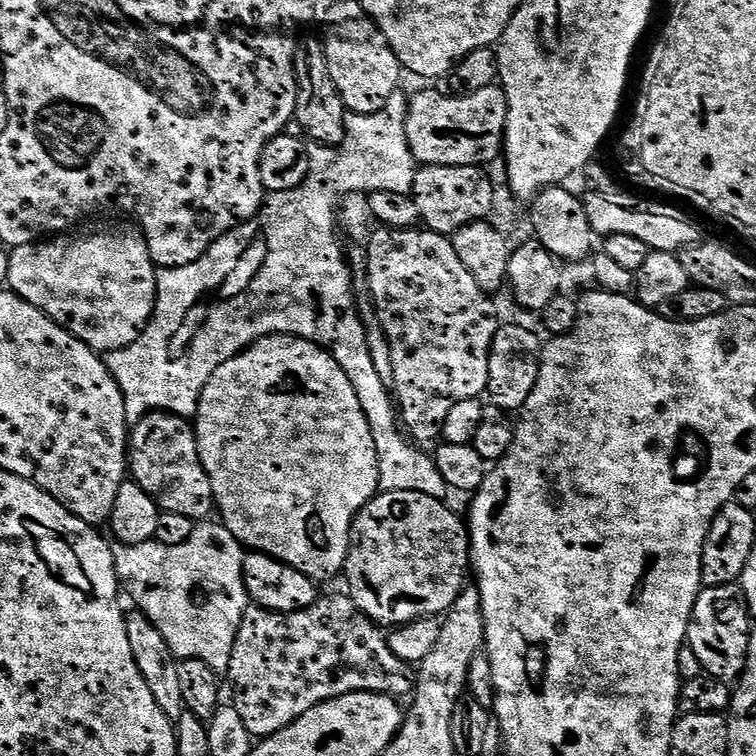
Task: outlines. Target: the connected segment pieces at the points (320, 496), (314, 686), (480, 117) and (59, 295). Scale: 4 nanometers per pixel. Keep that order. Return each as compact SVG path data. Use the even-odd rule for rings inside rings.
M270 335L253 341L244 351L240 351L236 356L219 365L206 382L194 417L194 431L200 465L203 466L204 473L210 480L214 504L218 509L218 516L219 512L221 516L219 519L245 549L255 550L281 560L316 582L321 582L335 572L336 575L343 573L344 556L332 551L335 550L343 532L344 535L351 533L356 513L377 495L380 488L380 469L372 466L368 472L368 464L364 461L364 443L367 445L370 440L368 419L364 416L364 408L360 404L350 378L329 349L321 348L319 344L313 344L310 340L300 340L297 336Z
M341 594L341 596L321 595L309 608L300 608L296 612L272 612L269 609L250 606L244 611L244 617L240 623L240 628L236 632L236 641L232 647L232 658L228 663L226 675L232 679L232 700L236 703L236 716L244 723L244 728L255 738L273 736L277 730L285 724L296 719L299 713L316 704L321 704L324 700L331 700L333 696L345 696L351 692L383 692L385 694L401 694L413 687L413 677L408 677L409 665L396 656L388 645L385 633L379 632L377 625L367 614L357 606L351 596Z
M489 86L463 94L465 96L447 96L444 92L411 93L404 128L417 165L484 166L487 160L501 155L504 123L508 120L504 89Z
M139 231L136 232L92 232L89 236L72 236L73 234L60 234L55 238L45 239L43 242L34 244L23 244L17 248L11 249L6 271L8 271L7 287L15 292L17 296L23 298L30 306L34 306L40 312L45 312L58 326L62 326L74 338L86 342L94 351L107 354L117 351L119 348L129 347L143 334L147 327L152 312L155 310L156 291L157 291L157 265L152 262L152 255L148 249L148 241L144 239Z

